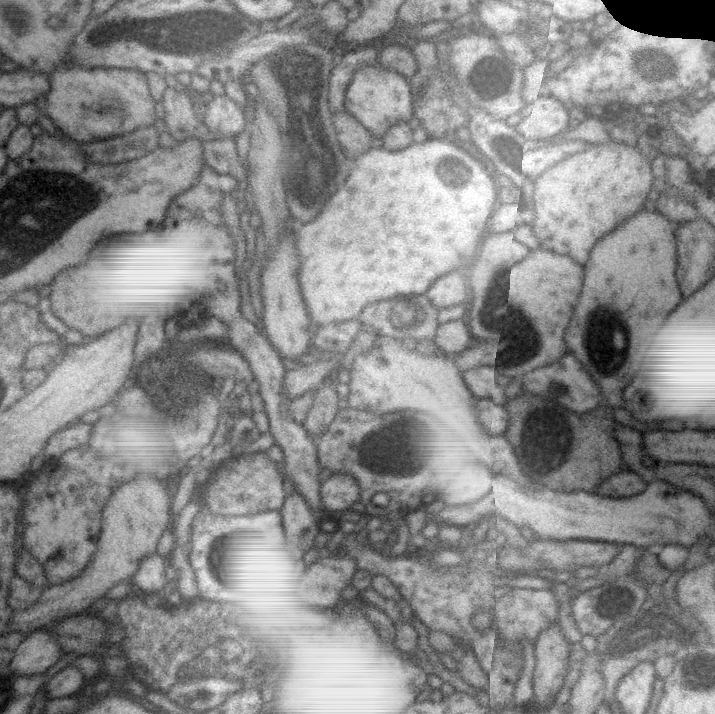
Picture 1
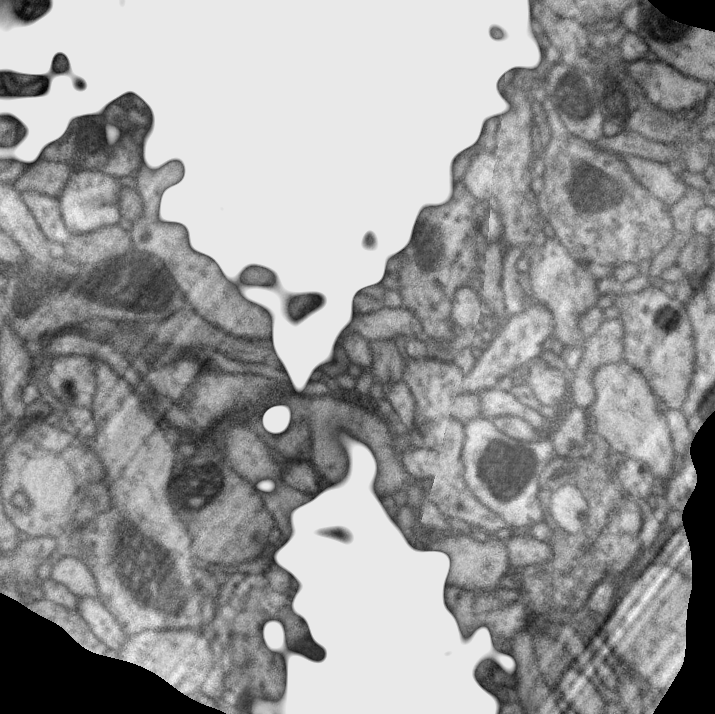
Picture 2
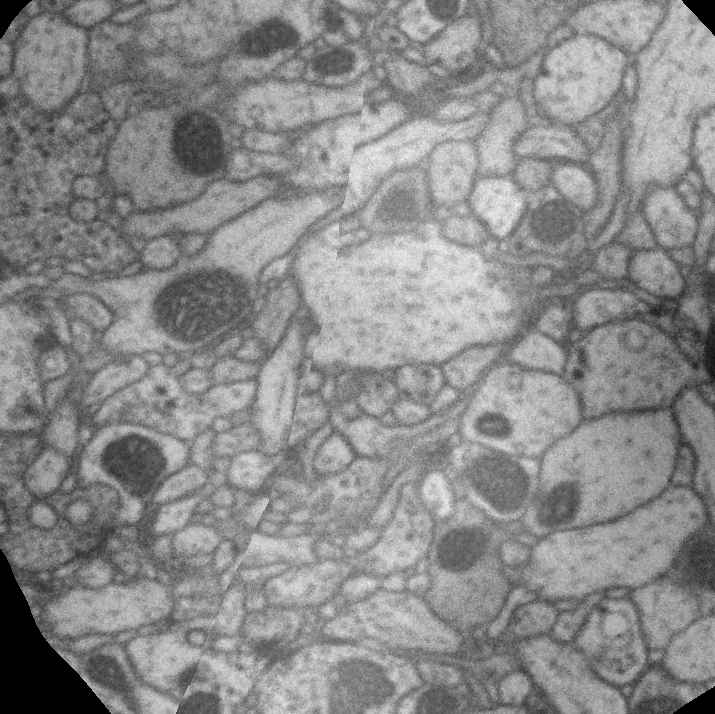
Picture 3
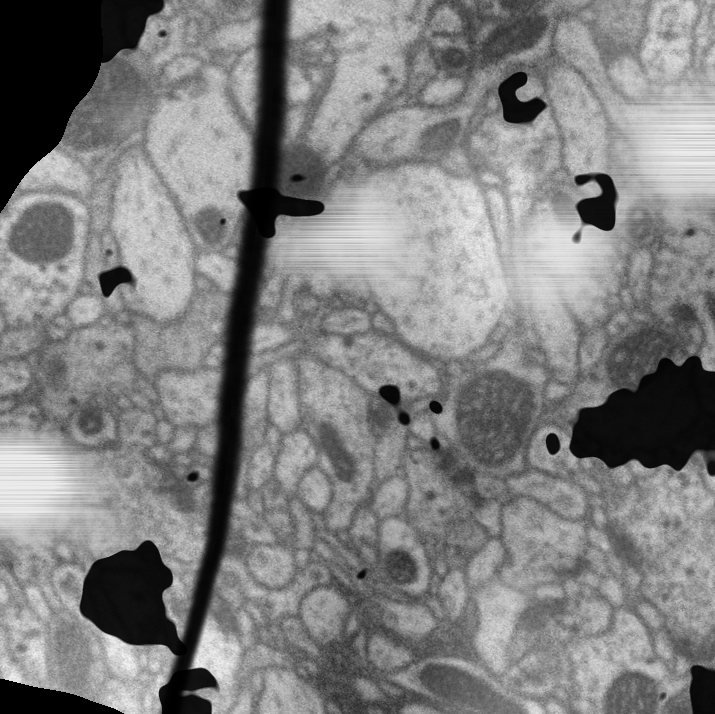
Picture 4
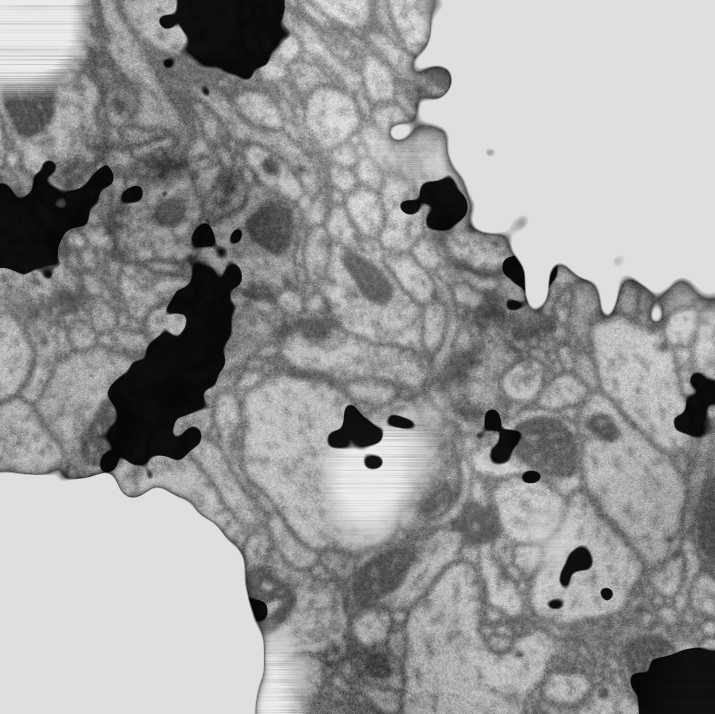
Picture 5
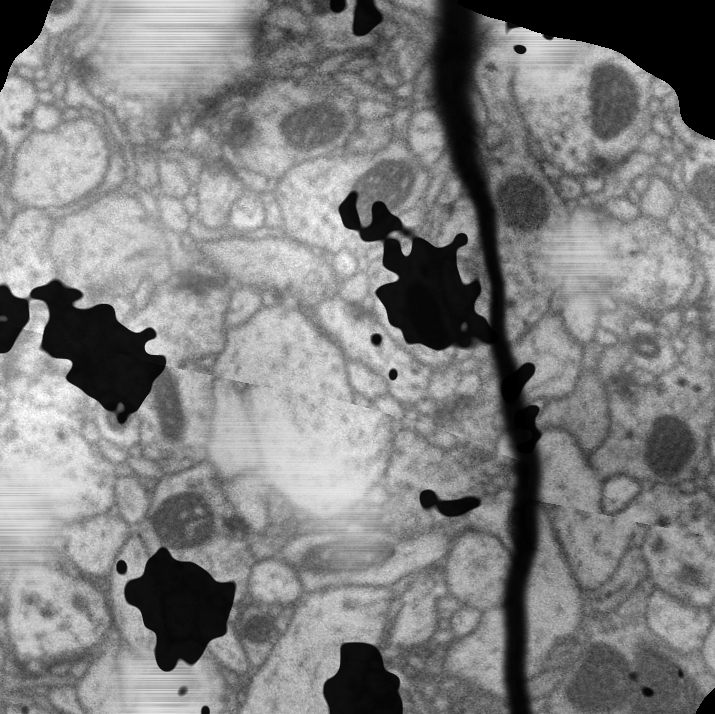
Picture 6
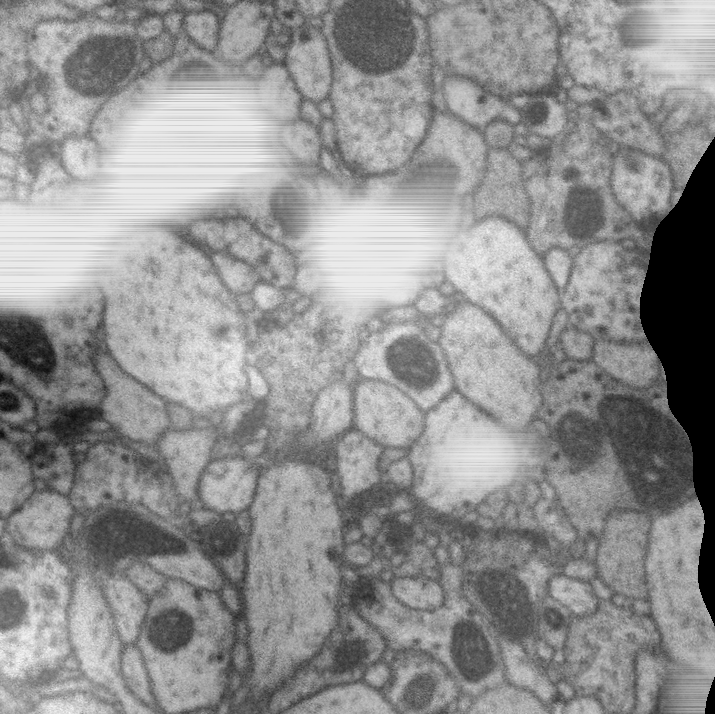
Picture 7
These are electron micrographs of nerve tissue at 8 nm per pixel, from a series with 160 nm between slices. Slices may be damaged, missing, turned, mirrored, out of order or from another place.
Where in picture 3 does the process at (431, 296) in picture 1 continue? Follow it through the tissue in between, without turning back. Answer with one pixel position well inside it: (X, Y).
(460, 371)

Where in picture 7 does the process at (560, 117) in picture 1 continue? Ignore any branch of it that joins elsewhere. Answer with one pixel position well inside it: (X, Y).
(417, 593)

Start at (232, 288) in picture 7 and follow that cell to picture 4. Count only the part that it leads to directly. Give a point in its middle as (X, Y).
(345, 320)

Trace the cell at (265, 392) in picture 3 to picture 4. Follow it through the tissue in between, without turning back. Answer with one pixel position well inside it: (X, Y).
(298, 452)

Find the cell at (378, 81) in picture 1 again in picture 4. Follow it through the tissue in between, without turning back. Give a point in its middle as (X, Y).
(441, 91)

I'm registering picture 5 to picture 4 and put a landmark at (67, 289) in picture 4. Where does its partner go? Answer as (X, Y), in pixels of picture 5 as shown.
(714, 335)

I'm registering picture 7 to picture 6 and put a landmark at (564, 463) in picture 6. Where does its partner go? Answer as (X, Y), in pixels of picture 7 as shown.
(512, 258)

